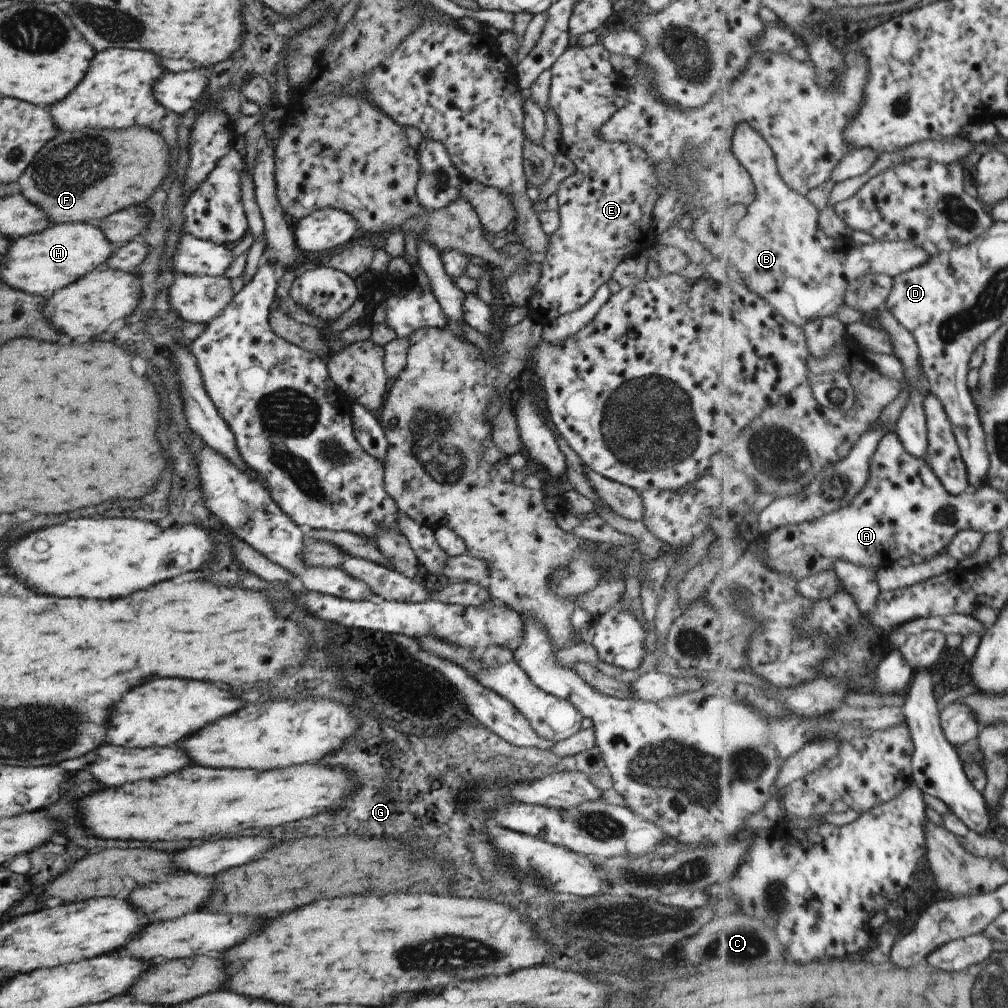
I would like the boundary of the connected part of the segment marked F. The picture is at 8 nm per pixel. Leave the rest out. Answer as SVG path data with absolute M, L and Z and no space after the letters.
M147 128L61 131L39 148L16 184L25 200L35 206L41 204L40 209L51 224L96 223L111 213L131 210L149 198L167 172L167 151L163 138Z

